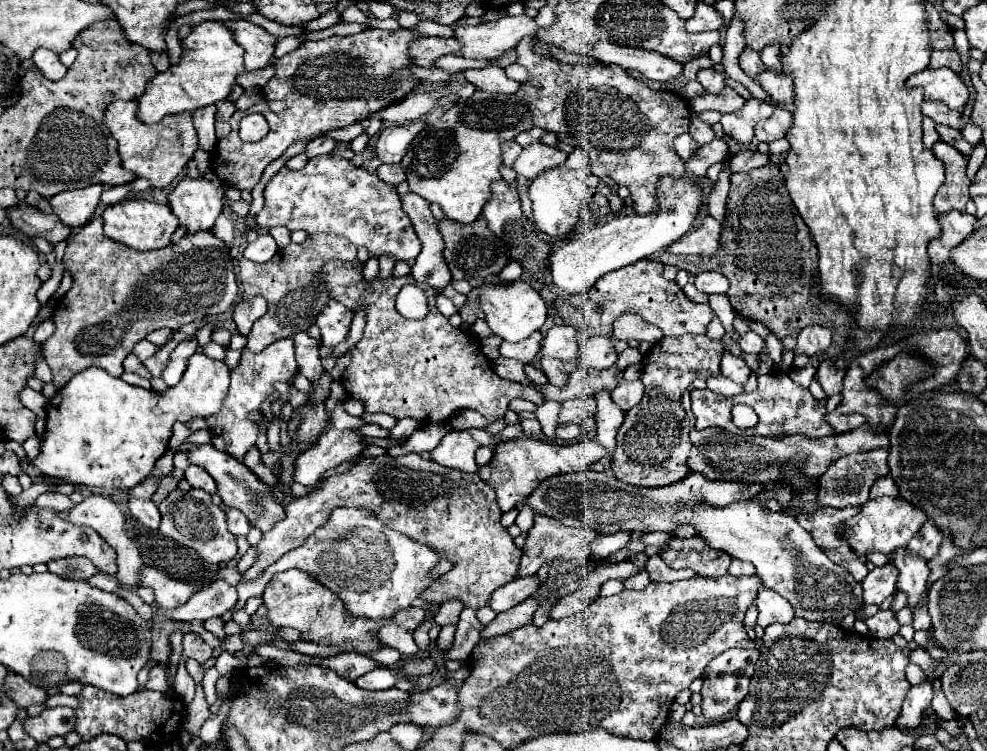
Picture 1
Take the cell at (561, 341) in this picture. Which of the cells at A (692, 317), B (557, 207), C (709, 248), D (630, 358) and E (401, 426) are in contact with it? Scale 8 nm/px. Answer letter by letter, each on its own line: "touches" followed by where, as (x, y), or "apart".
A: touches (577, 339)
B: apart
C: apart
D: apart
E: apart

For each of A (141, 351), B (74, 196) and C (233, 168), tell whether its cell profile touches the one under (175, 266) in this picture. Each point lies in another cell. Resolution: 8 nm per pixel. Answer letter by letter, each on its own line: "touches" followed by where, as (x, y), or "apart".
A: touches (136, 343)
B: touches (83, 224)
C: apart

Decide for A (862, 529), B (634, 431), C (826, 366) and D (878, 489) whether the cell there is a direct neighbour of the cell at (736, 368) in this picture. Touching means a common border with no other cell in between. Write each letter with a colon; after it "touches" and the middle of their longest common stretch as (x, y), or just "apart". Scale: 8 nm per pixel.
A: apart
B: touches (720, 360)
C: apart
D: apart

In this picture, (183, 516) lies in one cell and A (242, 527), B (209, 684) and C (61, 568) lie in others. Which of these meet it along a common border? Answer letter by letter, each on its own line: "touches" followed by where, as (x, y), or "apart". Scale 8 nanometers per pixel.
A: touches (226, 524)
B: apart
C: apart

